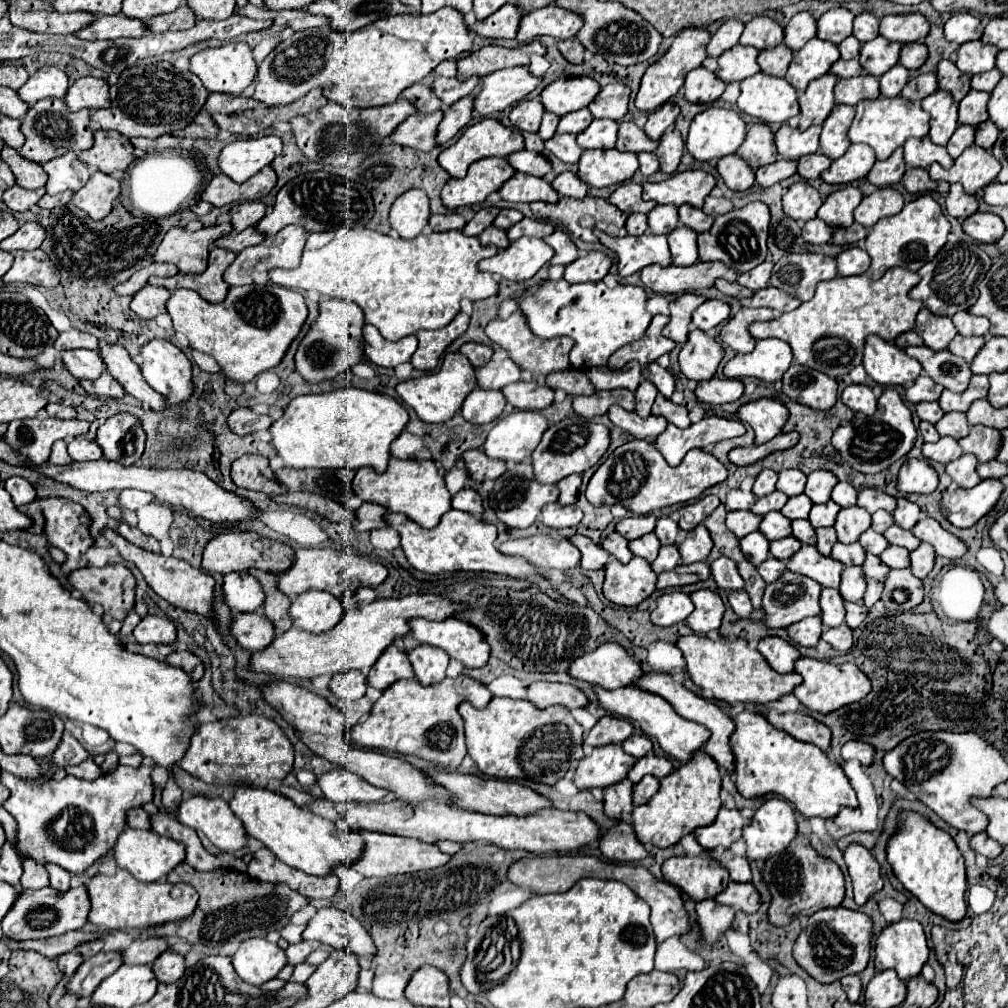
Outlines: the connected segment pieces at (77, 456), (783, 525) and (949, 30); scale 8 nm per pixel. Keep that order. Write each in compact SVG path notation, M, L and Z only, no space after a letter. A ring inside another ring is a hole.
M75 438L69 442L69 456L75 462L87 462L87 460L99 460L103 456L103 450L97 442L91 442L87 438Z
M769 512L763 516L759 532L767 540L781 540L781 538L791 536L791 522L781 512Z
M957 12L945 22L945 38L949 42L965 44L971 40L979 40L983 34L981 20L969 12Z

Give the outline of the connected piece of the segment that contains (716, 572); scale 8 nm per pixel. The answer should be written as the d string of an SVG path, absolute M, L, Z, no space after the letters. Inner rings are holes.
M725 556L717 558L711 562L711 578L717 582L721 590L741 590L743 588L743 578L737 572L737 564Z

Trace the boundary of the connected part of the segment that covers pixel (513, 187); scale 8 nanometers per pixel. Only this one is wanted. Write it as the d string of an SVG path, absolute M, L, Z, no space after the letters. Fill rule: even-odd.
M515 172L513 178L501 186L499 196L507 202L537 202L537 200L549 204L559 202L559 194L553 190L549 182L521 172Z

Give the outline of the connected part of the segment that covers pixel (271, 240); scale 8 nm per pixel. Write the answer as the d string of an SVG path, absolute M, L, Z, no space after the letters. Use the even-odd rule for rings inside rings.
M285 226L281 232L277 232L273 236L265 236L265 240L261 244L239 252L235 262L227 268L223 278L229 286L241 286L241 284L253 284L253 278L251 278L253 272L269 272L273 268L295 270L301 262L301 252L303 252L305 240L307 240L307 232L303 226Z

